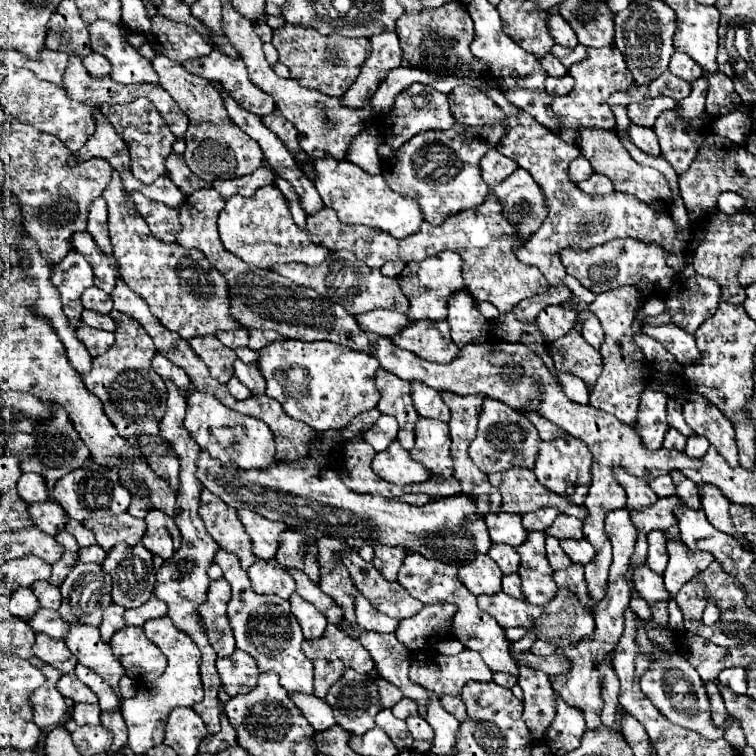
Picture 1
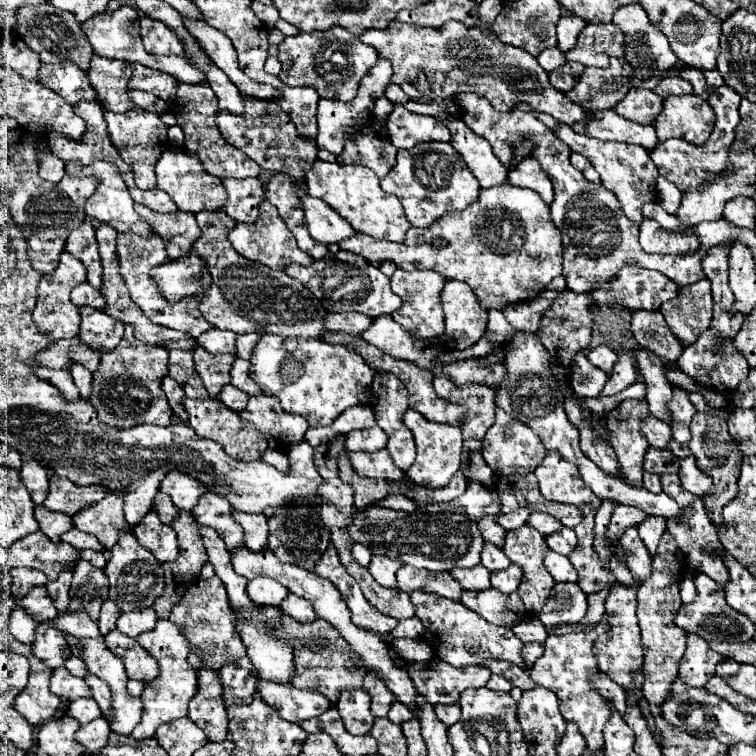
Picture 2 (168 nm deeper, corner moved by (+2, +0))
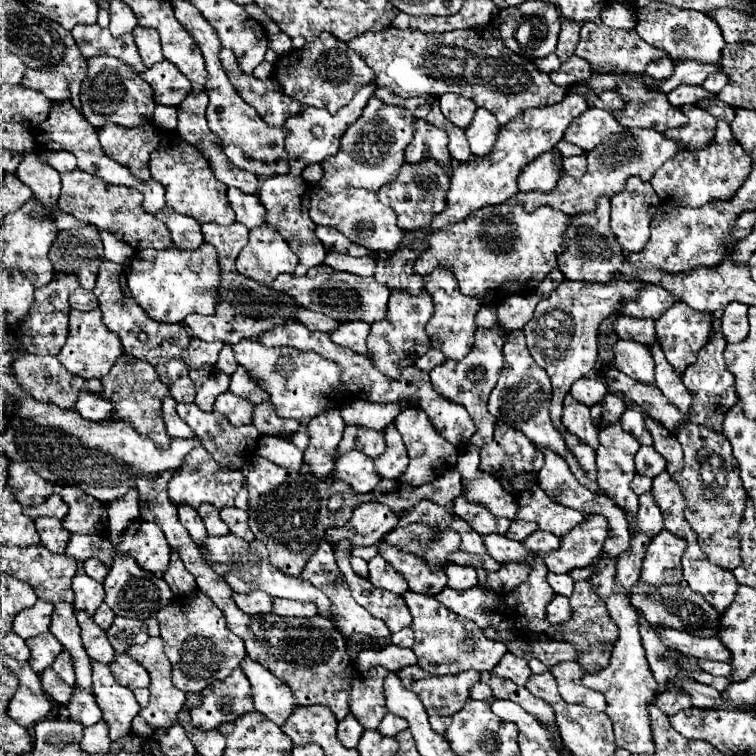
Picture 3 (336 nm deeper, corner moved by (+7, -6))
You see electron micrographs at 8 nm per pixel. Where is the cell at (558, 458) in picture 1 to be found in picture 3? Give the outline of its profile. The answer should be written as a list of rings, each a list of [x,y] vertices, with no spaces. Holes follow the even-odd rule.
[[[581,580],[575,584],[575,592],[571,596],[571,608],[573,608],[571,620],[559,624],[561,640],[573,644],[573,648],[577,652],[577,662],[587,674],[597,674],[599,670],[609,666],[609,658],[611,658],[613,646],[617,642],[617,636],[619,636],[617,626],[609,618],[605,602],[601,598],[597,598],[597,594],[589,588],[587,580]]]

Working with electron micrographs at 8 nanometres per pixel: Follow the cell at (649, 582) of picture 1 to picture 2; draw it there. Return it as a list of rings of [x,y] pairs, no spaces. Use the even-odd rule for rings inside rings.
[[[626,530],[626,534],[622,534],[620,538],[622,548],[626,550],[626,566],[630,568],[630,572],[634,574],[634,578],[638,582],[644,582],[646,578],[650,578],[652,574],[652,558],[650,552],[646,550],[646,546],[642,546],[642,540],[638,538],[638,530]]]

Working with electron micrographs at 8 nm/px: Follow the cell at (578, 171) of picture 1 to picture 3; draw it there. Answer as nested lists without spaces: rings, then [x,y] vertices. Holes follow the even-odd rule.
[[[585,156],[563,158],[563,168],[565,168],[565,174],[569,174],[569,176],[573,176],[573,178],[581,178],[581,176],[587,172]]]

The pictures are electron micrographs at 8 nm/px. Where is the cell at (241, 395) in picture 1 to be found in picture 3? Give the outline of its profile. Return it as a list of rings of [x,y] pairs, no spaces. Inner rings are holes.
[[[231,392],[221,394],[215,400],[215,408],[217,414],[223,414],[233,426],[243,426],[243,424],[251,424],[251,412],[253,412],[253,404],[249,400],[243,400]]]

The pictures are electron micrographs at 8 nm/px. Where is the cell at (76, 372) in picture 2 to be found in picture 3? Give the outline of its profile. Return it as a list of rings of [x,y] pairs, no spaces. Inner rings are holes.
[[[81,394],[79,400],[77,400],[77,408],[75,408],[85,420],[91,420],[91,422],[103,422],[103,420],[109,420],[111,414],[113,414],[113,404],[111,400],[99,396],[99,394]]]

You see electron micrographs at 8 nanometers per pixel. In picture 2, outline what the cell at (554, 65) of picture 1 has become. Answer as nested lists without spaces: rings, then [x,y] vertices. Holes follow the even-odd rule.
[[[546,48],[540,56],[538,56],[538,64],[546,70],[546,72],[552,72],[556,70],[558,66],[562,66],[566,60],[564,60],[564,54],[558,50],[558,48]]]

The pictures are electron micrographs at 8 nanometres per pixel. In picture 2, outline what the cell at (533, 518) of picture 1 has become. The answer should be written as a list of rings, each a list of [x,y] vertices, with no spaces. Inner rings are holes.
[[[518,508],[518,510],[510,512],[510,514],[500,514],[498,516],[498,524],[504,526],[506,530],[516,530],[516,528],[520,528],[520,526],[524,526],[528,522],[530,514],[532,514],[532,510]]]

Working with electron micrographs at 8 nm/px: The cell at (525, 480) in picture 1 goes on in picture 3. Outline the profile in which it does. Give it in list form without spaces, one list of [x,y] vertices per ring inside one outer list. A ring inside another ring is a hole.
[[[535,484],[529,490],[517,494],[519,502],[519,520],[531,520],[541,530],[547,530],[555,536],[563,536],[569,532],[569,528],[575,528],[585,520],[585,516],[579,510],[559,506],[557,502],[549,500],[549,496]]]

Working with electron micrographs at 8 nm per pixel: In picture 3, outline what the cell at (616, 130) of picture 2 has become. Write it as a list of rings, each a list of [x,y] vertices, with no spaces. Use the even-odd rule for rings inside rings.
[[[589,108],[569,124],[563,140],[577,144],[585,152],[589,152],[599,144],[599,140],[603,140],[609,134],[617,134],[621,130],[623,126],[617,124],[617,120],[609,112]]]

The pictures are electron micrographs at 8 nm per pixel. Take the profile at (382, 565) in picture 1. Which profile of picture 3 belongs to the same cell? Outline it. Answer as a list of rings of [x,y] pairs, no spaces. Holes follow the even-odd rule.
[[[379,554],[369,560],[369,580],[377,584],[379,588],[385,588],[393,594],[405,594],[407,592],[407,580],[401,578],[401,574]]]

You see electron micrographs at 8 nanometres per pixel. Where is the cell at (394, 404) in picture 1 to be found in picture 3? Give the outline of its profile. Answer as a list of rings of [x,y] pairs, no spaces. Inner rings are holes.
[[[389,424],[385,428],[385,442],[387,442],[387,450],[375,460],[375,470],[381,478],[397,480],[401,476],[401,472],[407,468],[409,458],[407,458],[405,444],[403,444],[401,434],[397,432],[395,424]]]

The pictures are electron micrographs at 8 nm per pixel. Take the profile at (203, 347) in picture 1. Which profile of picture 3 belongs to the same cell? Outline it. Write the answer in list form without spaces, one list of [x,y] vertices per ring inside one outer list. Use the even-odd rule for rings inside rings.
[[[197,368],[189,372],[191,380],[195,382],[197,388],[197,406],[203,412],[213,410],[213,402],[219,394],[229,390],[229,376],[225,376],[223,372],[217,372],[217,368]]]

